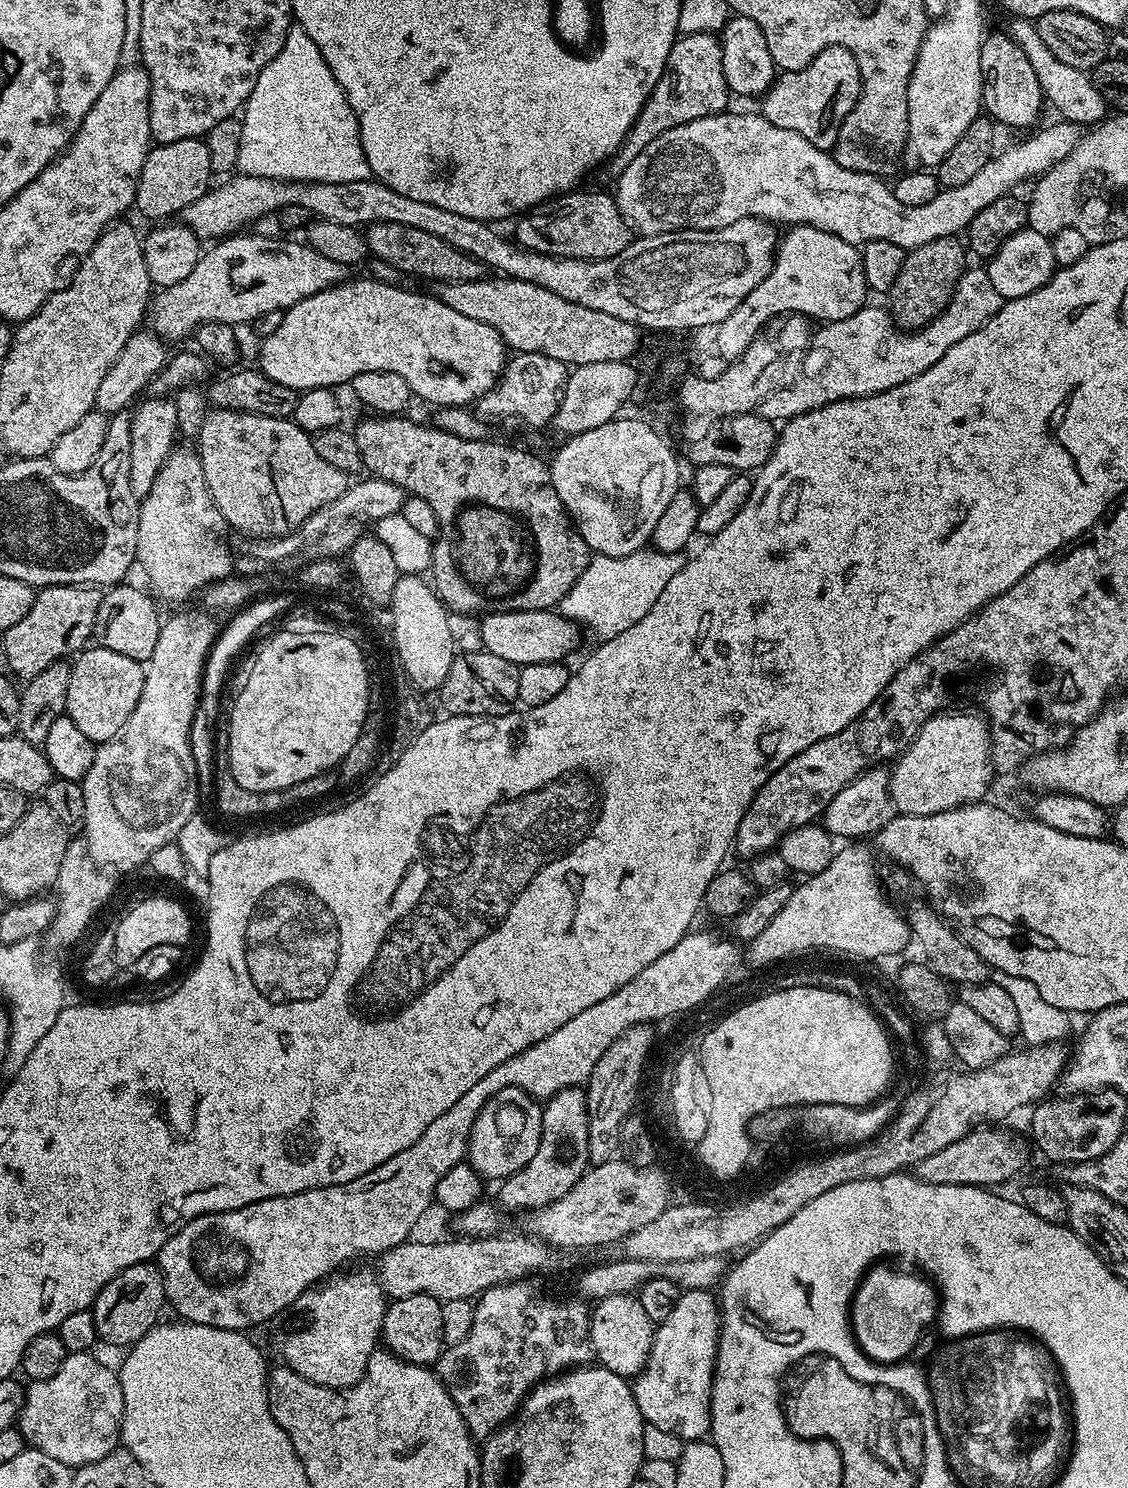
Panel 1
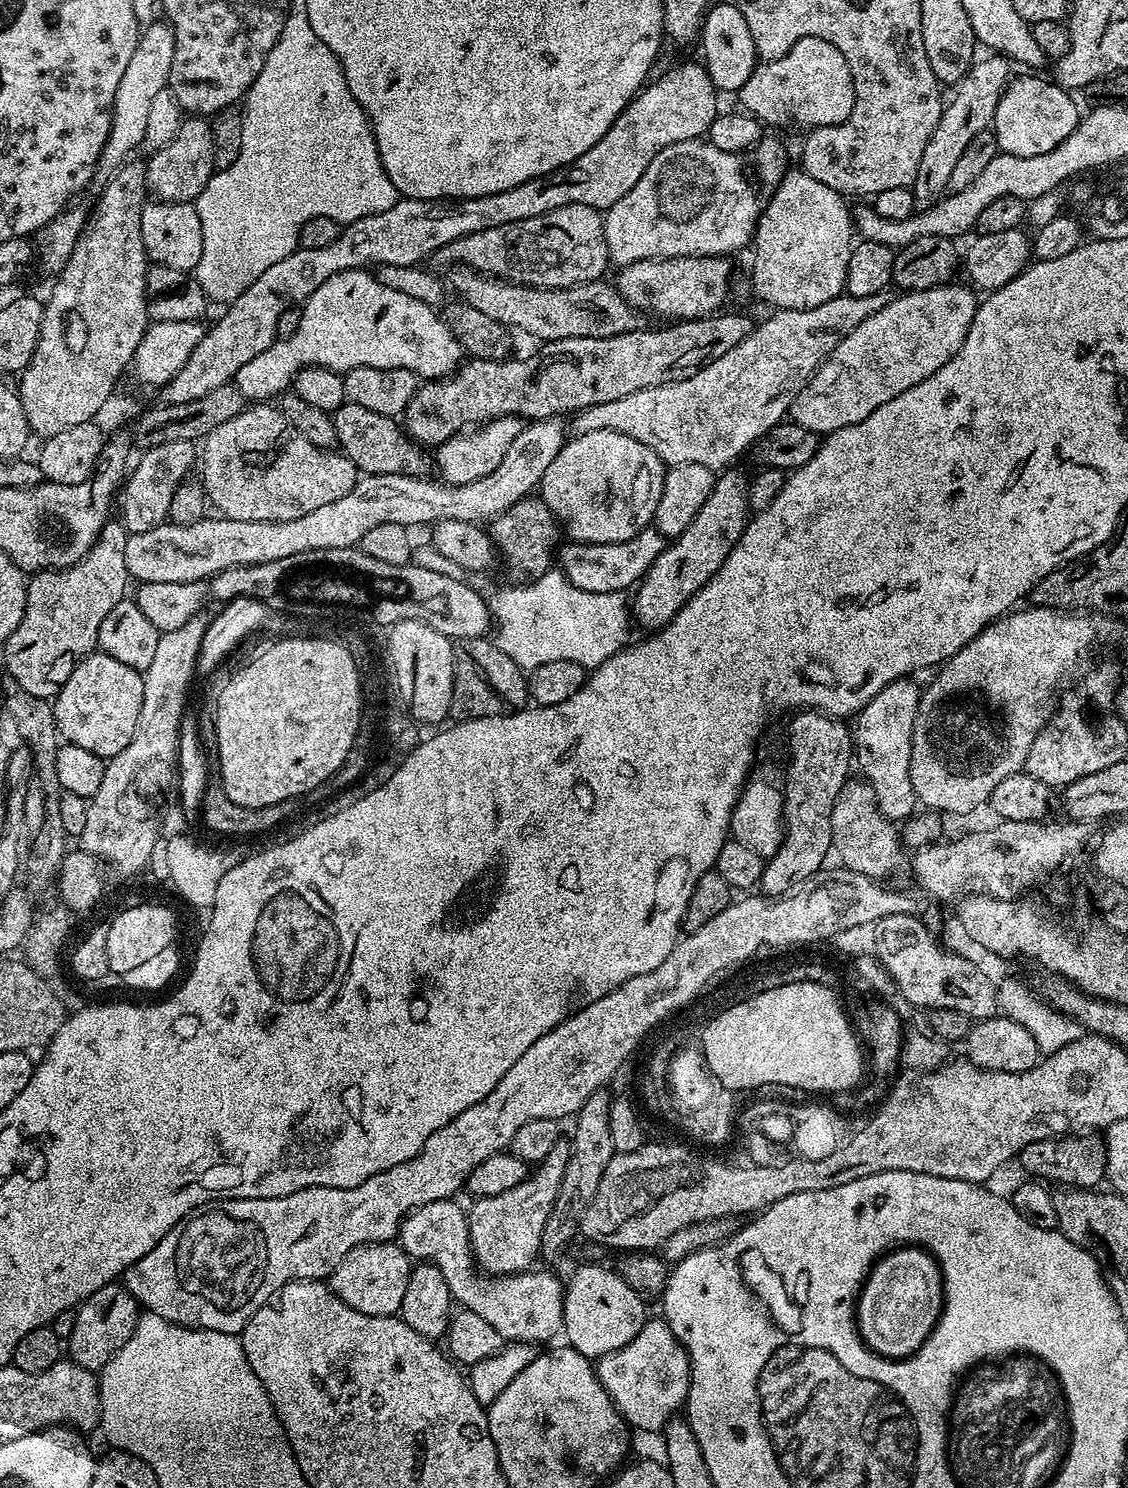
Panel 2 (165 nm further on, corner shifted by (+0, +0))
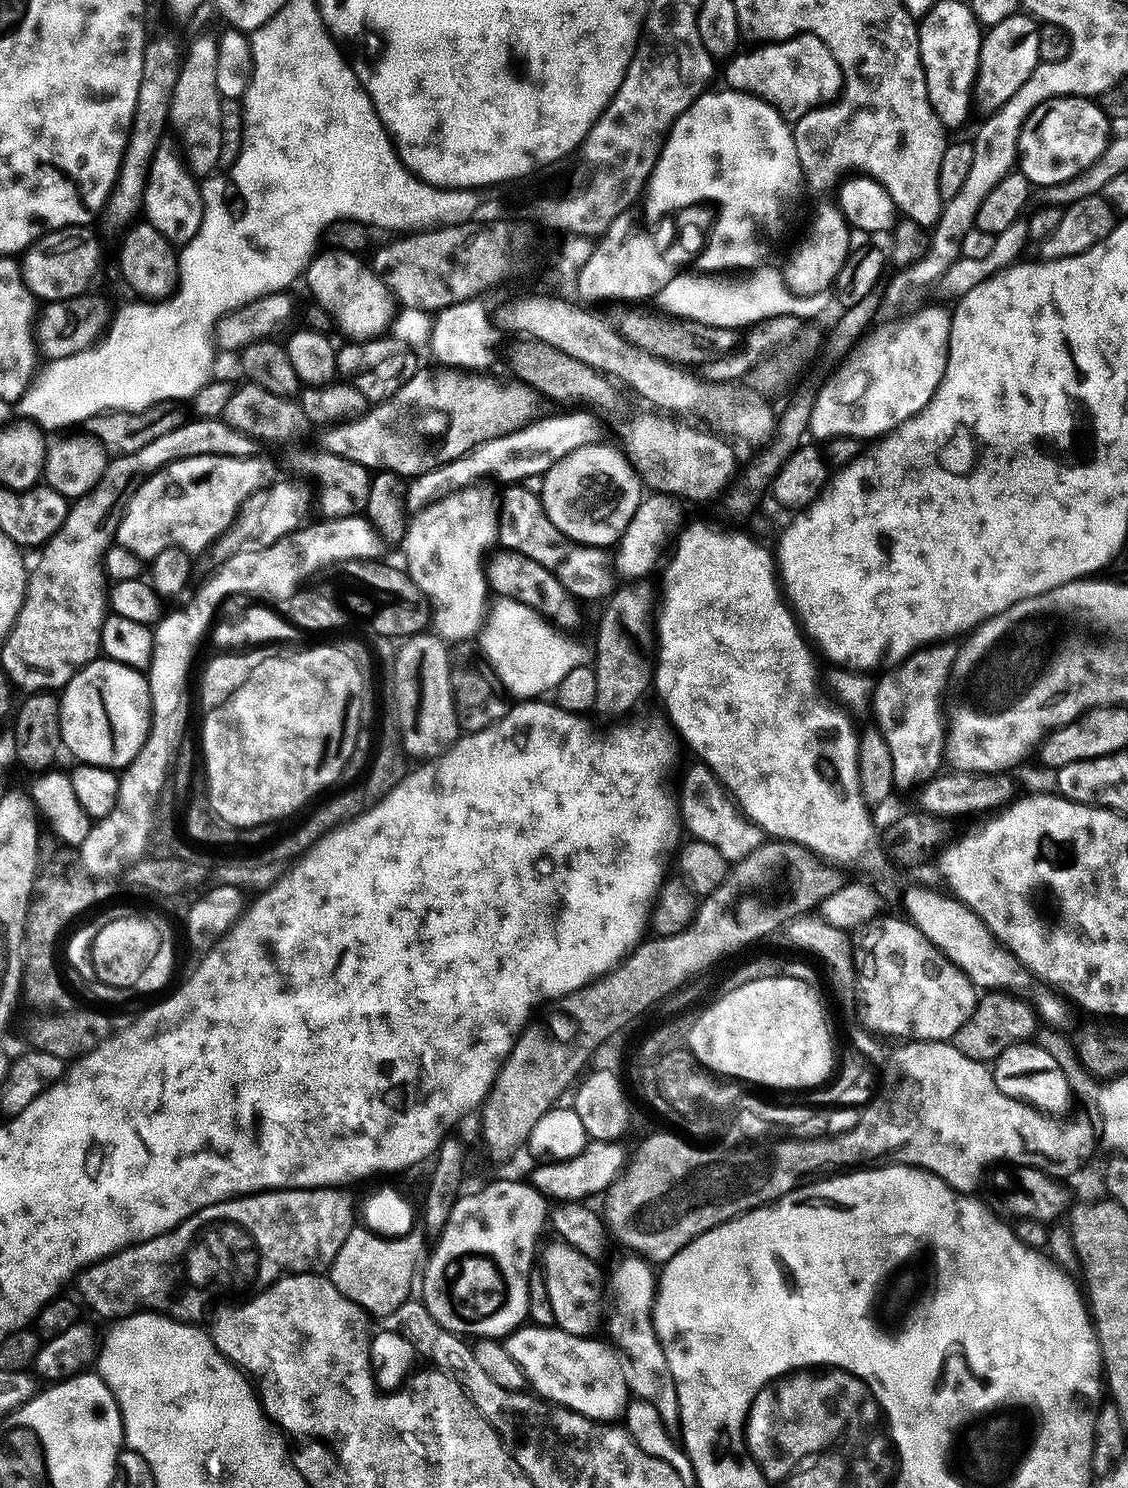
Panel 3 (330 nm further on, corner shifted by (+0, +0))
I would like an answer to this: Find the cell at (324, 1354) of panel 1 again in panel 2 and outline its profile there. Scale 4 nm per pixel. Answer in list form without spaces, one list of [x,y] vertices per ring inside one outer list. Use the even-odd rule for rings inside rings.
[[[396,1242],[360,1244],[327,1277],[326,1283],[346,1306],[354,1306],[362,1314],[395,1316],[405,1297],[407,1280],[414,1267],[413,1261]]]

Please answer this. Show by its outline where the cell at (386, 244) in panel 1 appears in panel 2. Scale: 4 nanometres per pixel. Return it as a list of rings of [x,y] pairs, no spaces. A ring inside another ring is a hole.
[[[456,266],[451,272],[451,287],[461,301],[482,310],[487,317],[507,325],[509,329],[521,328],[529,332],[539,342],[562,338],[610,338],[637,332],[642,326],[641,313],[631,308],[626,298],[622,298],[615,283],[604,284],[603,279],[575,284],[569,288],[531,288],[525,284],[497,280],[485,272],[475,272],[473,268]]]

